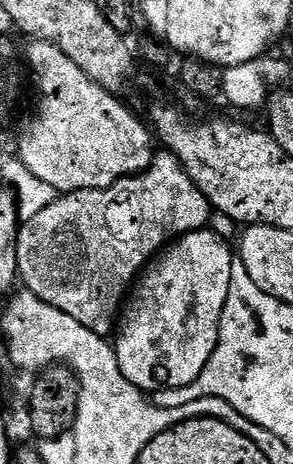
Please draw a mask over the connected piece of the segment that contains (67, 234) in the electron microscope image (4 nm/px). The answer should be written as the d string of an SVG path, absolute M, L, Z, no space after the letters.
M162 149L139 175L129 175L104 189L59 194L36 217L23 222L18 228L18 274L25 290L36 293L40 301L68 313L68 317L82 317L88 329L106 337L115 330L124 300L143 268L171 241L190 231L203 230L210 215L212 208L204 193L196 189L176 156Z

